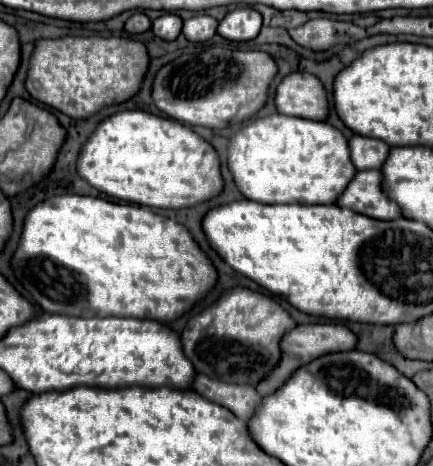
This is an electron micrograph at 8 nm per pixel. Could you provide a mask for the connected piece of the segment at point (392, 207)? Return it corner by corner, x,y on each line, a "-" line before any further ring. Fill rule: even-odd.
380,170
358,172
336,204
342,208
350,208
358,214
370,214
370,218
376,220
392,220
402,216
398,204
382,188

